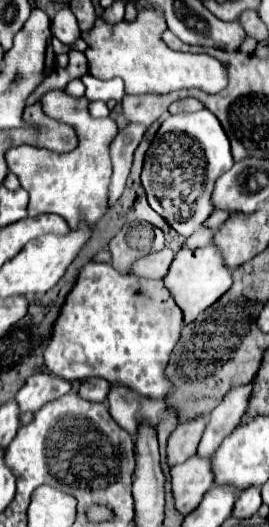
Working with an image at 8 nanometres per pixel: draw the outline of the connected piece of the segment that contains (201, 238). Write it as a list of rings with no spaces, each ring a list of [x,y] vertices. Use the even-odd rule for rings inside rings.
[[[200,228],[200,230],[196,230],[192,236],[188,236],[186,240],[184,240],[184,248],[198,248],[198,246],[206,246],[206,244],[210,244],[210,240],[212,240],[212,236],[214,236],[214,232],[212,230],[208,230],[208,228]]]

